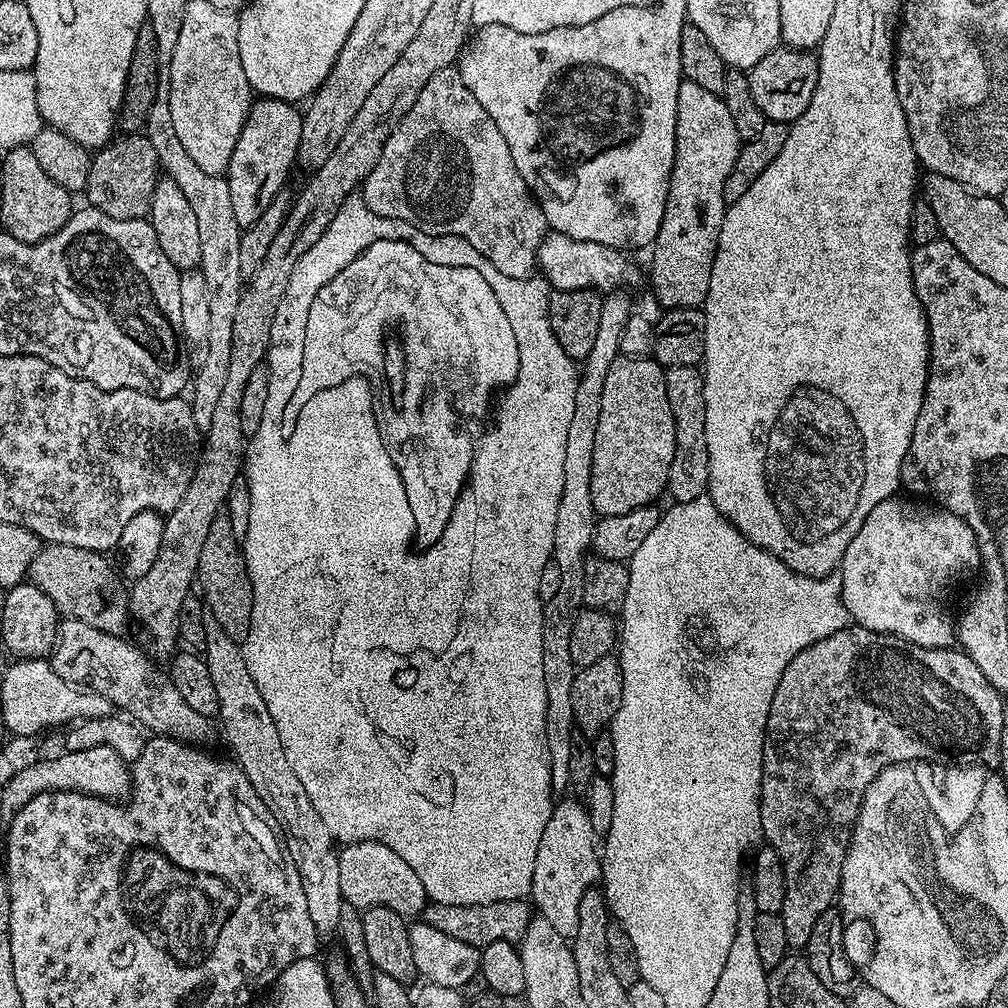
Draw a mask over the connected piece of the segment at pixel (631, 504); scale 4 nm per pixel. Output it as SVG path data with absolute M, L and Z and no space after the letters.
M617 358L610 366L610 374L606 374L606 382L602 386L602 406L598 410L598 430L594 430L594 454L590 470L590 502L594 502L597 517L617 516L630 510L638 510L642 506L652 504L668 487L670 462L674 462L676 439L674 438L674 414L670 414L670 398L666 398L665 369L651 358Z

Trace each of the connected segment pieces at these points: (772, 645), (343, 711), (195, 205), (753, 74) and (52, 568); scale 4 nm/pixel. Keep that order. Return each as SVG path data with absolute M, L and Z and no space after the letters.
M702 495L697 500L691 500L690 502L682 502L681 504L673 503L671 507L672 509L669 512L665 511L661 515L658 526L654 526L654 530L650 530L650 534L646 534L646 539L642 541L642 546L638 546L638 550L634 550L631 560L627 561L630 582L626 586L624 604L620 607L618 613L618 659L620 661L620 669L622 670L622 702L618 706L618 710L614 714L610 725L610 735L614 742L614 770L610 777L612 789L614 790L614 818L610 822L608 835L603 837L602 840L602 891L604 893L604 901L608 903L609 913L615 917L634 946L634 954L639 964L640 977L648 985L656 987L656 984L708 984L708 980L712 980L712 984L718 986L718 977L722 975L722 966L726 966L726 954L730 954L730 942L734 942L734 934L742 919L742 913L740 913L742 912L742 906L738 902L738 894L740 893L740 885L742 883L742 877L740 877L740 859L743 858L744 851L748 847L751 849L757 843L757 841L755 842L756 836L758 840L758 837L761 835L760 779L762 778L762 750L764 749L764 731L766 730L768 715L770 714L770 702L774 698L774 690L778 690L778 682L782 678L786 666L797 654L802 650L806 650L806 646L810 646L814 642L818 642L838 630L849 627L850 621L846 606L842 602L842 578L839 571L831 572L828 576L797 576L796 572L786 567L777 556L770 554L764 548L760 548L754 542L746 539L716 509L714 502L709 500L707 495Z
M349 198L349 199L347 199L347 200L345 200L345 201L344 201L344 205L342 205L342 206L341 206L341 207L340 207L340 209L339 209L339 210L338 210L338 214L334 214L334 218L333 218L333 219L332 219L332 221L331 221L331 222L330 222L330 226L329 226L329 227L328 227L328 229L327 229L327 230L326 230L326 234L322 234L322 238L318 238L318 242L314 242L314 246L310 246L310 250L306 250L306 254L302 254L302 258L298 258L298 266L294 266L294 274L290 274L290 286L286 286L286 294L285 294L285 295L284 295L284 297L283 297L283 298L282 298L282 306L278 306L278 314L274 314L274 326L270 326L270 346L269 346L269 347L268 347L268 355L267 355L267 357L266 357L266 363L267 363L267 365L268 365L268 373L269 373L269 374L270 374L270 398L266 398L266 410L265 410L265 412L263 412L263 413L262 413L262 422L261 422L261 423L260 423L260 425L259 425L259 426L258 426L258 430L257 430L257 431L256 431L256 432L255 432L255 434L254 434L254 435L252 435L252 437L251 437L251 438L250 438L250 439L249 439L249 440L248 440L248 441L247 441L247 444L246 444L246 479L247 479L247 482L248 482L248 486L249 486L249 490L250 490L250 522L249 522L249 526L248 526L248 527L247 527L247 531L246 531L246 536L245 536L245 538L244 538L244 540L243 540L243 541L242 541L242 551L243 551L243 554L244 554L244 561L245 561L245 562L246 562L246 570L247 570L247 571L248 571L248 581L250 581L250 582L251 582L251 584L252 584L252 613L251 613L251 614L250 614L250 630L249 630L249 631L248 631L248 637L247 637L247 638L246 638L246 639L244 639L244 641L242 641L242 651L243 651L243 654L244 654L244 661L245 661L245 662L246 662L246 670L250 670L250 678L254 678L254 686L258 686L258 694L262 694L262 702L266 702L266 710L270 710L270 718L274 718L274 726L278 726L278 738L282 738L282 750L286 750L286 758L287 758L287 759L288 759L288 761L289 761L289 762L290 762L290 767L291 767L291 768L292 768L292 769L294 769L294 774L298 774L298 782L302 782L302 786L303 786L303 787L304 787L304 789L305 789L305 790L306 790L306 798L310 798L310 806L314 806L314 810L318 810L318 818L322 818L322 822L326 822L326 830L330 830L330 834L331 834L331 835L332 835L332 837L334 837L334 838L335 838L335 839L336 839L336 840L337 840L337 842L351 842L351 841L354 841L354 840L377 840L377 841L378 841L378 842L382 842L382 843L383 843L383 844L385 844L385 845L386 845L386 846L390 846L390 850L394 850L394 851L395 851L395 852L396 852L396 853L397 853L397 854L398 854L398 858L402 858L402 862L406 862L406 863L407 863L407 864L408 864L408 865L410 865L410 870L414 870L414 874L418 874L418 878L419 878L419 879L420 879L420 880L421 880L421 882L423 882L423 883L424 883L424 889L425 889L425 890L426 890L426 892L427 892L427 894L428 894L428 898L429 898L429 901L431 901L431 903L434 903L434 904L445 904L445 905L446 905L446 906L478 906L478 905L479 905L479 904L489 904L489 903L490 903L490 902L506 902L506 901L507 901L507 900L523 900L523 899L525 899L525 897L527 897L527 896L528 896L528 895L529 895L529 893L531 893L531 891L532 891L532 875L533 875L533 874L534 874L534 864L535 864L535 859L536 859L536 857L537 857L537 855L538 855L538 846L539 846L539 843L540 843L540 841L541 841L541 840L542 840L542 834L543 834L543 830L545 830L545 829L546 829L546 824L547 824L547 823L548 823L548 822L549 822L549 821L550 821L550 816L551 816L551 814L552 814L552 809L553 809L553 805L554 805L554 793L553 793L553 790L552 790L552 771L551 771L551 770L550 770L550 758L549 758L549 757L548 757L548 751L547 751L547 750L546 750L546 738L545 738L545 737L544 737L544 727L545 727L545 726L546 726L546 678L542 678L542 654L543 654L543 653L544 653L544 647L543 647L543 646L542 646L542 626L543 626L543 625L544 625L544 606L543 606L543 603L542 603L542 601L541 601L541 599L540 599L540 575L541 575L541 574L542 574L542 570L543 570L543 569L544 569L544 568L545 568L545 566L546 566L546 565L547 565L547 564L548 564L548 563L550 563L550 561L551 561L551 558L552 558L552 547L553 547L553 546L554 546L554 518L558 518L558 498L562 498L562 466L566 466L566 434L570 434L570 422L571 422L571 421L572 421L572 415L573 415L573 414L574 414L574 398L575 398L575 397L576 397L576 386L577 386L577 383L578 383L578 364L577 364L577 361L575 361L575 360L572 360L572 359L571 359L571 358L570 358L570 357L569 357L569 356L568 356L568 355L567 355L567 354L566 354L566 350L562 350L562 346L561 346L561 345L560 345L560 343L558 343L558 341L556 341L556 335L554 335L554 333L552 333L552 329L551 329L551 327L550 327L550 325L549 325L549 322L548 322L548 297L549 297L549 295L550 295L550 292L549 292L549 289L548 289L548 288L547 288L547 287L545 287L545 285L544 285L544 284L543 284L543 283L541 283L541 284L539 284L539 285L538 285L538 286L533 286L533 285L531 285L531 284L528 284L528 285L525 285L525 283L515 283L515 282L514 282L514 281L512 281L512 280L511 280L511 278L509 278L509 277L506 277L506 276L500 276L500 274L499 274L499 273L496 273L496 272L495 272L495 269L494 269L494 268L490 268L490 265L489 265L489 263L487 263L487 262L486 262L486 261L485 261L485 259L483 259L483 258L482 258L482 257L481 257L481 256L477 256L477 254L476 254L476 252L474 252L474 251L473 251L473 249L472 249L472 248L469 248L469 247L465 247L465 246L462 246L462 245L458 245L458 244L456 244L456 243L455 243L455 242L454 242L454 240L453 240L453 239L433 239L433 238L431 238L431 237L426 237L426 235L423 235L423 234L422 234L422 233L421 233L421 231L420 231L420 230L414 230L414 228L413 228L413 227L412 227L412 226L406 226L406 225L404 225L404 224L403 224L403 223L397 223L397 222L393 222L393 221L390 221L390 220L376 220L376 219L374 219L374 218L373 218L373 216L371 216L371 214L369 214L369 213L367 213L367 212L365 212L365 209L364 209L364 208L363 208L363 206L362 206L362 202L361 202L361 201L360 201L360 200L359 200L359 198Z
M161 90L154 106L150 106L146 135L150 146L160 159L163 175L169 180L178 182L182 194L190 202L198 221L198 238L202 241L202 258L200 273L206 278L208 287L210 323L210 351L200 368L195 369L190 380L190 403L194 422L201 430L207 430L214 418L214 409L218 406L218 398L222 395L222 386L226 383L226 373L230 367L230 342L234 342L234 317L238 311L238 298L242 298L246 277L240 269L238 242L242 229L238 226L238 218L234 218L234 209L230 203L230 186L224 176L206 174L206 170L198 167L194 158L186 154L182 142L178 142L178 134L174 134L174 122L170 122L170 102L167 91Z
M777 46L773 52L766 54L766 58L762 58L762 62L755 64L747 76L751 103L762 110L765 121L791 125L806 106L810 106L810 98L814 98L814 86L818 86L818 59L803 48Z
M45 543L30 562L27 579L50 602L54 602L57 613L70 620L81 620L103 632L121 635L130 624L128 592L120 585L121 577L112 573L109 557L102 552L86 550L78 546Z

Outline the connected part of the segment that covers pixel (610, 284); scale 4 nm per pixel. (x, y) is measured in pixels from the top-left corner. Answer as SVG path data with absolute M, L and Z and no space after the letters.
M549 234L540 244L538 264L542 269L543 279L557 292L595 288L597 292L607 294L623 289L623 284L636 284L640 280L639 270L624 256L627 255L621 249L602 246L598 242L572 240L568 236Z

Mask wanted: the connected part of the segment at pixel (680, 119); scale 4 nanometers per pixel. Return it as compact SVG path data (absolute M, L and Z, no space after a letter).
M681 79L676 111L676 157L662 226L652 252L652 292L661 309L700 308L710 290L710 270L724 217L724 187L742 147L733 109L698 82Z

